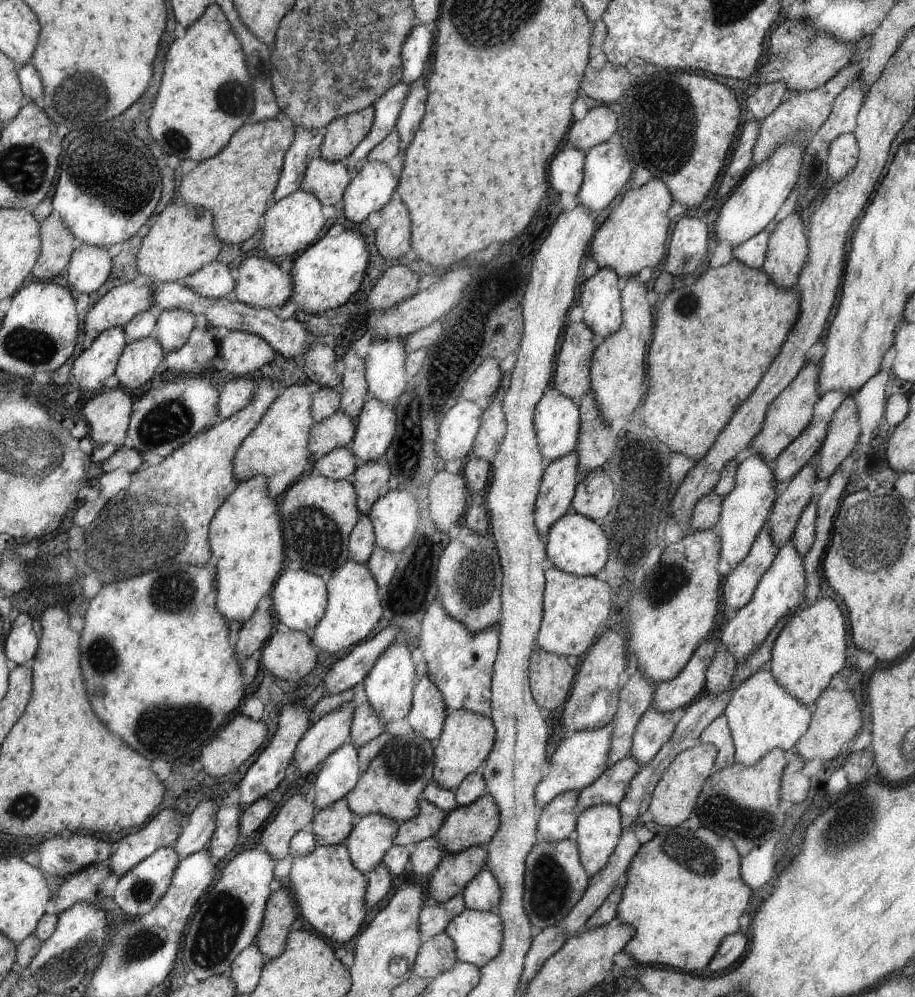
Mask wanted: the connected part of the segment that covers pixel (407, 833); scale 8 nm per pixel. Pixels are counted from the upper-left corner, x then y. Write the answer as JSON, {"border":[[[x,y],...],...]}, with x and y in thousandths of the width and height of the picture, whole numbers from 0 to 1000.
{"border":[[[459,803],[459,814],[451,821],[442,823],[432,840],[435,848],[451,850],[468,840],[477,840],[489,815],[480,808]]]}

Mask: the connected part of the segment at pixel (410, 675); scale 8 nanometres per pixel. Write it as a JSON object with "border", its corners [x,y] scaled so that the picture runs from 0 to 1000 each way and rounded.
{"border":[[[437,644],[431,645],[409,665],[402,678],[397,682],[402,706],[421,725],[444,720],[447,717],[448,708],[451,708],[450,692],[461,678],[455,676],[454,664],[448,660],[448,653],[448,650],[439,648]]]}

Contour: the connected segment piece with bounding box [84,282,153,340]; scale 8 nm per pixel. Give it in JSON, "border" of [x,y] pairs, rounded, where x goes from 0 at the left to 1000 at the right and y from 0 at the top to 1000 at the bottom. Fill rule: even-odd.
{"border":[[[142,283],[125,288],[114,295],[111,299],[108,299],[96,315],[94,315],[94,319],[92,319],[93,337],[96,337],[98,341],[103,341],[110,333],[114,333],[119,329],[134,328],[138,324],[141,324],[146,317],[154,315],[155,312],[167,310],[166,305],[167,290],[163,285],[157,288],[152,288]]]}

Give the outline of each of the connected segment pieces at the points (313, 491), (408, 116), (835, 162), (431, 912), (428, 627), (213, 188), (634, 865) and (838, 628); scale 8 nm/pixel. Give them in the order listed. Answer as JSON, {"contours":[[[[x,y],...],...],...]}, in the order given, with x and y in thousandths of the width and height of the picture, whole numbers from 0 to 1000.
{"contours":[[[[374,448],[341,463],[340,471],[330,476],[306,499],[305,511],[313,514],[311,550],[317,562],[334,568],[337,574],[361,582],[364,574],[381,560],[381,538],[390,528],[395,514],[390,509],[390,492],[378,482],[391,467],[388,455]]],[[[450,86],[443,98],[437,116],[432,122],[432,130],[437,137],[437,144],[439,144],[437,158],[442,158],[442,150],[448,146],[448,142],[450,142],[450,138],[452,138],[452,134],[455,134],[459,122],[461,122],[467,94],[468,89],[466,87]]],[[[932,133],[918,135],[906,144],[903,166],[913,184],[932,173],[939,162],[939,152],[938,140]]],[[[505,896],[499,897],[484,906],[473,905],[466,908],[458,920],[458,934],[461,935],[461,945],[478,937],[485,936],[486,931],[495,921],[510,912]]],[[[472,602],[459,632],[457,659],[468,668],[468,680],[486,699],[492,713],[511,711],[536,719],[537,684],[545,653],[545,628],[538,627],[519,635],[506,624],[494,620],[482,603]]],[[[303,117],[271,122],[236,156],[222,160],[199,178],[197,202],[227,210],[234,217],[235,236],[245,246],[264,245],[286,230],[293,201],[302,191],[310,155],[320,144],[321,126],[310,126]]],[[[767,828],[761,834],[731,829],[701,847],[696,858],[689,864],[679,905],[675,906],[674,920],[694,933],[681,955],[689,957],[697,970],[741,971],[751,976],[774,969],[780,977],[807,965],[815,955],[815,939],[807,935],[807,923],[817,913],[817,903],[822,901],[820,891],[811,885],[811,859],[807,857],[801,843]]],[[[896,599],[889,607],[870,613],[855,628],[843,652],[842,672],[859,694],[871,699],[880,707],[892,706],[894,700],[905,692],[909,678],[925,668],[925,650],[927,650],[927,634],[925,634],[925,620],[918,608],[908,600]]]]}

